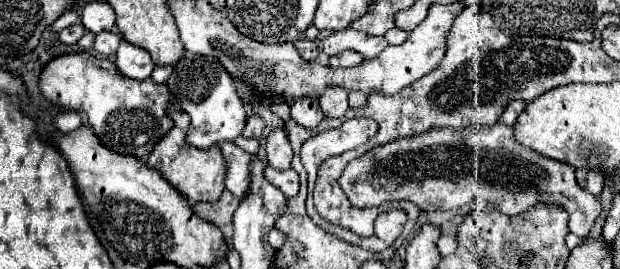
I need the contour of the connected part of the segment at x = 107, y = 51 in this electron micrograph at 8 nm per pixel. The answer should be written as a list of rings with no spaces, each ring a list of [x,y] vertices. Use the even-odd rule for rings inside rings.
[[[96,33],[94,51],[100,55],[112,55],[112,53],[116,53],[120,41],[122,41],[122,37],[116,33]]]

